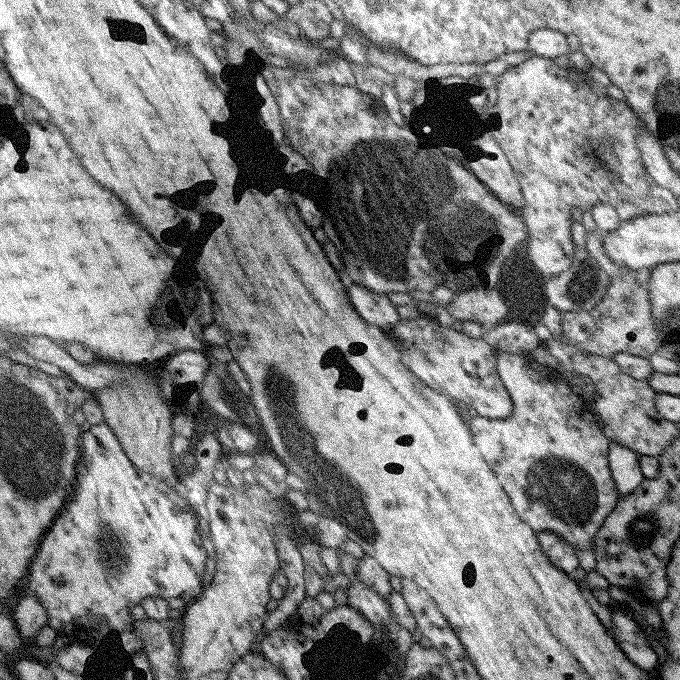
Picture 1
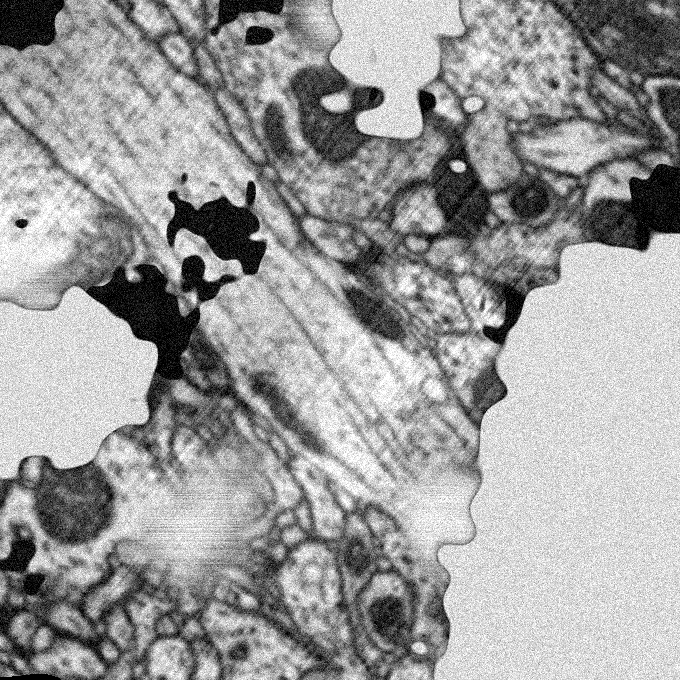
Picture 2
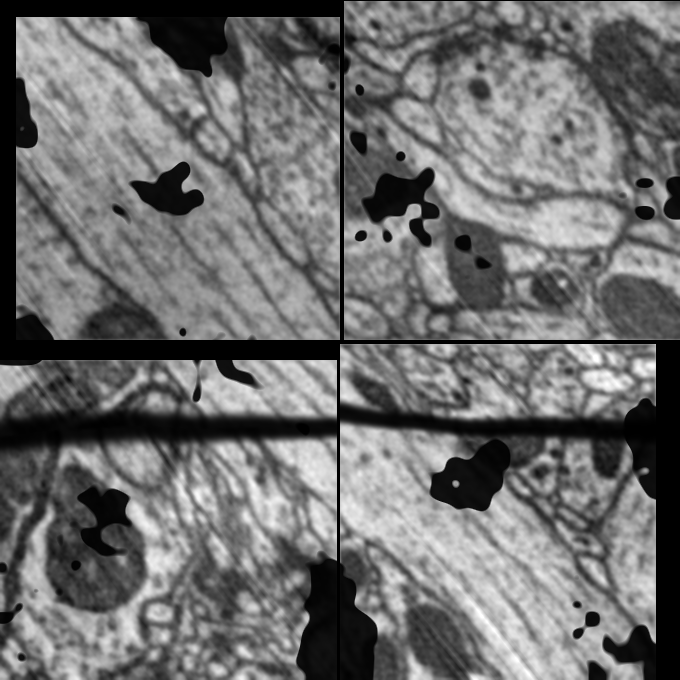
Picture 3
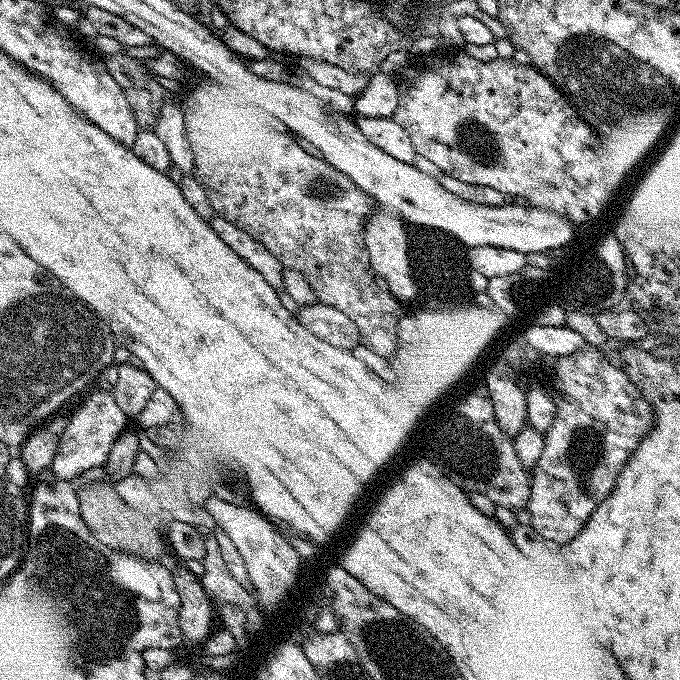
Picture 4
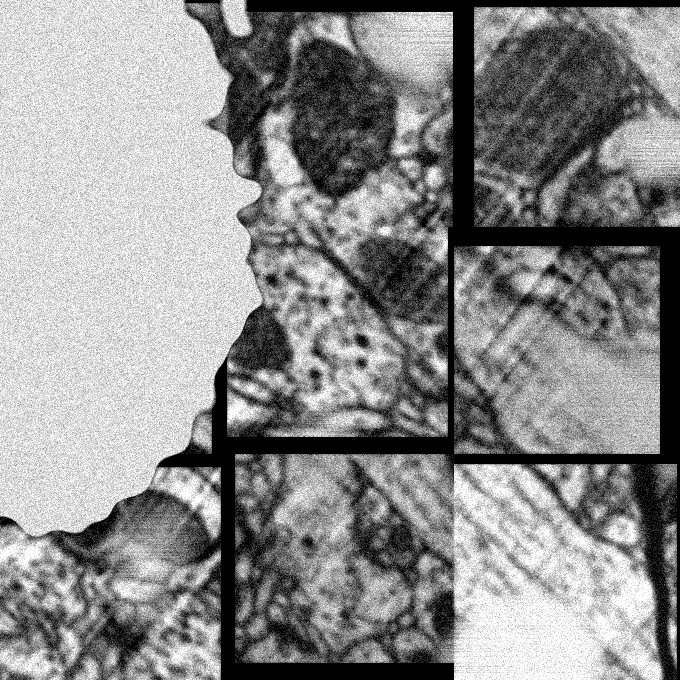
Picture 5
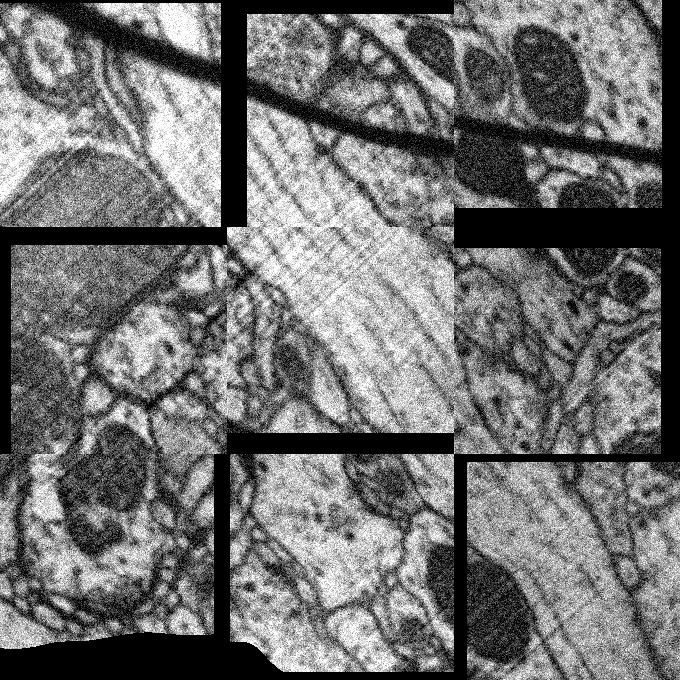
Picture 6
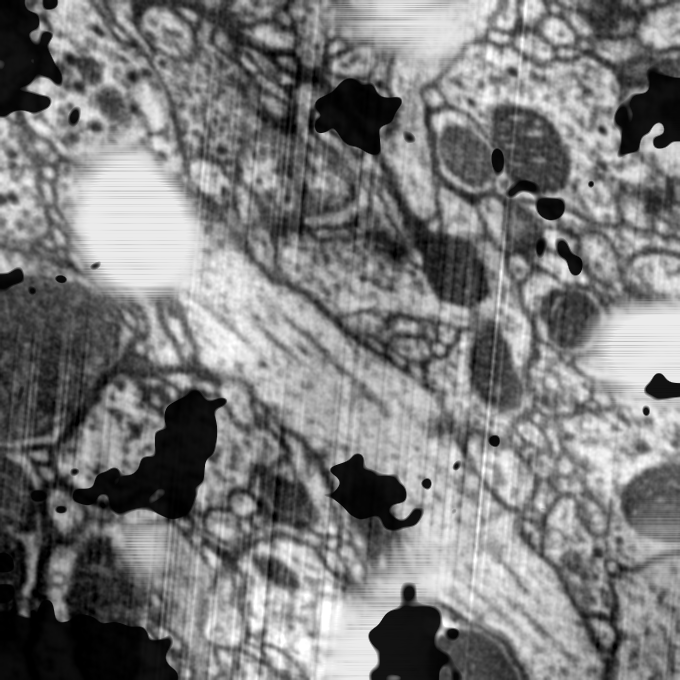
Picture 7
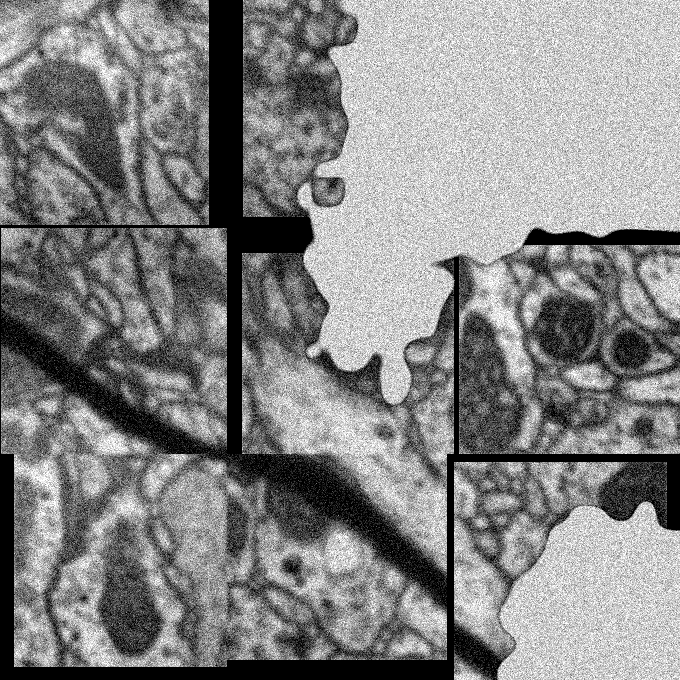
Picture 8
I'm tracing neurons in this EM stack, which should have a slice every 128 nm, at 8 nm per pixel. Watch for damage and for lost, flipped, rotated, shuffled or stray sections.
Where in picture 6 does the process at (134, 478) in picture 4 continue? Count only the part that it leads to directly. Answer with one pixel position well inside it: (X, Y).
(180, 403)

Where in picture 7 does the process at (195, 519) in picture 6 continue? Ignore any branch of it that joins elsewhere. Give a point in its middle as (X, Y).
(225, 627)

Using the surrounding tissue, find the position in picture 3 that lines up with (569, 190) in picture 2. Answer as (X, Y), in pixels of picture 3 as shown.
(586, 266)

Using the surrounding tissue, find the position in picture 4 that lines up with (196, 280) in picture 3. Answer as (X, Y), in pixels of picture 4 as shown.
(138, 271)

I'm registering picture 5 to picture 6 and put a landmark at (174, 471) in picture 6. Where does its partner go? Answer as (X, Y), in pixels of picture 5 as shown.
(419, 126)

